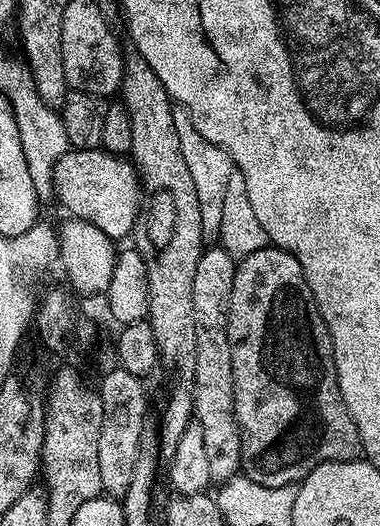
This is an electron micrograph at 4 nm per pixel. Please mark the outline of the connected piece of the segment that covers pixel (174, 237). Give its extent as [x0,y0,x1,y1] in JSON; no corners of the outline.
[121,55,205,459]

